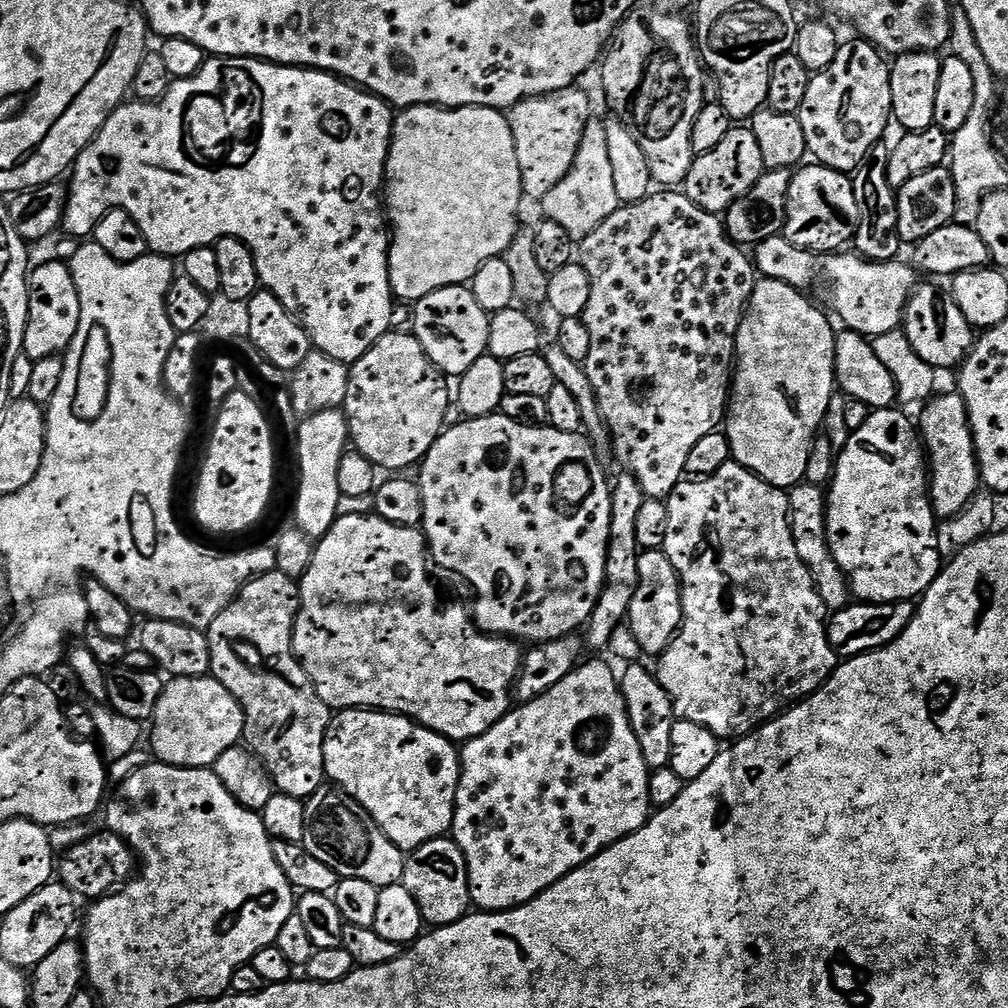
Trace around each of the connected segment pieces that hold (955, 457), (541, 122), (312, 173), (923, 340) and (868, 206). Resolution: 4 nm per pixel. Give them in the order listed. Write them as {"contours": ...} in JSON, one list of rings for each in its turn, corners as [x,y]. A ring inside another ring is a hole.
{"contours":[[[[959,391],[942,392],[933,395],[919,409],[918,431],[926,449],[926,463],[930,469],[932,509],[937,517],[945,518],[958,515],[977,494],[982,481],[966,402],[960,397]]],[[[580,86],[535,96],[507,109],[508,125],[514,134],[514,150],[518,150],[518,170],[522,170],[524,195],[529,201],[542,202],[574,166],[578,146],[588,121],[593,119],[592,104]]],[[[213,56],[205,59],[197,76],[173,80],[170,90],[166,90],[161,100],[125,102],[112,111],[102,130],[88,143],[86,150],[82,150],[70,169],[72,184],[67,185],[63,231],[72,236],[84,236],[80,238],[91,237],[100,219],[111,208],[121,208],[134,218],[134,222],[138,222],[138,230],[146,234],[149,249],[158,256],[183,258],[190,250],[211,248],[227,236],[238,238],[254,254],[254,266],[258,266],[261,285],[273,292],[278,302],[282,302],[282,306],[286,306],[289,314],[302,325],[312,340],[313,349],[351,366],[393,327],[394,297],[388,277],[390,232],[382,207],[384,167],[392,145],[393,119],[393,109],[386,101],[331,72],[319,72],[316,68],[289,68],[286,64],[269,64],[267,60],[252,60],[248,56]]],[[[917,283],[904,311],[902,331],[904,337],[910,342],[910,346],[914,346],[914,354],[918,354],[918,358],[922,358],[922,362],[926,362],[937,370],[943,370],[943,368],[956,370],[963,364],[964,359],[968,357],[968,352],[972,349],[974,329],[970,322],[966,322],[966,314],[962,314],[962,310],[958,310],[958,302],[954,302],[951,291],[944,290],[944,292],[940,292],[940,288],[936,284],[939,283]]],[[[887,143],[876,144],[862,158],[862,162],[851,173],[854,186],[854,198],[858,202],[858,230],[854,248],[866,260],[894,260],[901,255],[902,241],[898,234],[898,206],[896,205],[897,189],[890,186],[888,181]]]]}

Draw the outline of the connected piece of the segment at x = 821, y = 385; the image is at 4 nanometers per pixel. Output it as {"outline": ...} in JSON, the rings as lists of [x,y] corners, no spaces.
{"outline":[[[757,279],[738,326],[734,375],[726,413],[726,435],[732,460],[770,486],[785,490],[804,480],[812,444],[832,404],[832,391],[838,388],[835,372],[837,329],[832,329],[833,321],[828,321],[823,310],[815,308],[804,296],[807,295],[801,289],[786,282]]]}

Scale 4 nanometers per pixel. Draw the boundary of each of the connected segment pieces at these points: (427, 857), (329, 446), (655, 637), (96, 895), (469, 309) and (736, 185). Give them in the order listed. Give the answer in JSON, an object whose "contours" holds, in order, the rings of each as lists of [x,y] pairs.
{"contours":[[[[451,838],[426,842],[404,861],[404,888],[410,890],[425,925],[453,924],[469,915],[472,899],[468,889],[468,867],[462,850]]],[[[340,408],[322,410],[299,421],[296,452],[300,455],[300,485],[296,488],[295,527],[315,542],[327,534],[336,517],[341,515],[342,497],[338,490],[338,462],[350,444],[348,419]]],[[[663,550],[659,552],[641,551],[638,558],[638,590],[634,594],[634,602],[630,602],[630,610],[626,617],[627,627],[637,640],[645,657],[659,657],[668,649],[668,643],[680,631],[684,620],[682,606],[682,589],[680,573],[674,570],[670,558]]],[[[107,830],[93,831],[82,842],[67,849],[58,860],[58,880],[77,898],[95,902],[121,888],[132,879],[138,868],[136,853],[118,834]]],[[[452,284],[449,288],[434,290],[426,298],[415,301],[413,308],[416,309],[412,312],[410,331],[418,338],[422,350],[426,350],[432,365],[445,377],[460,377],[487,353],[490,316],[478,304],[471,287]]],[[[734,126],[730,130],[730,134],[726,134],[726,138],[722,138],[722,142],[718,142],[718,146],[714,146],[714,150],[699,153],[693,159],[690,174],[686,174],[682,191],[685,196],[690,198],[690,202],[694,202],[702,210],[723,214],[727,212],[731,204],[738,202],[738,198],[742,198],[742,194],[746,194],[756,185],[758,178],[765,171],[762,150],[758,150],[758,138],[754,138],[751,127]]]]}

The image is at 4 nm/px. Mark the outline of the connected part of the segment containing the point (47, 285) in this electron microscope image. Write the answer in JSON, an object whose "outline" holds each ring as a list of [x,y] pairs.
{"outline":[[[48,260],[28,274],[28,317],[24,335],[23,355],[32,361],[60,356],[68,351],[78,322],[82,318],[82,302],[78,302],[78,286],[74,286],[72,269],[60,260]]]}

